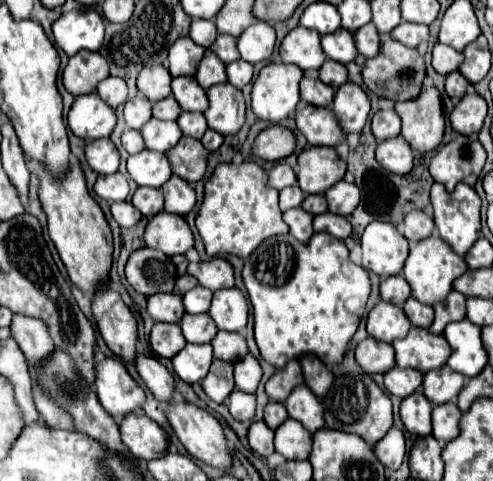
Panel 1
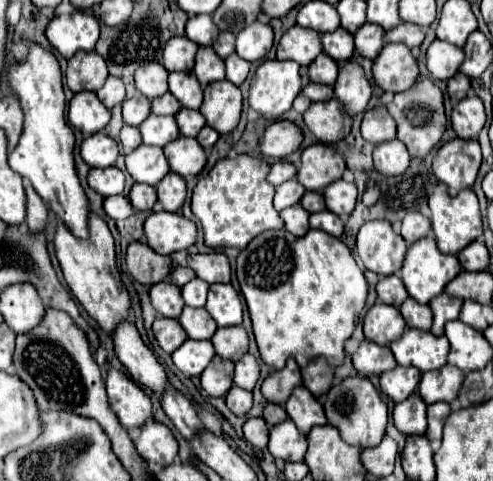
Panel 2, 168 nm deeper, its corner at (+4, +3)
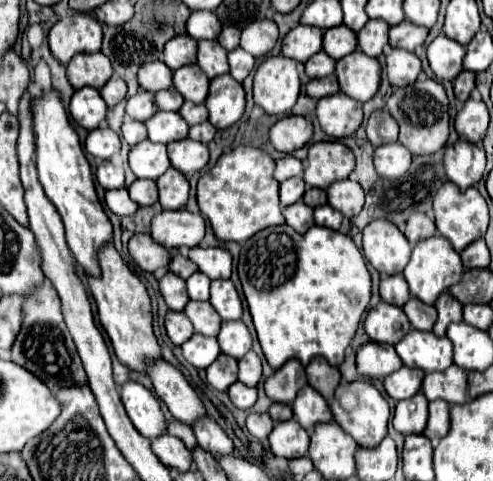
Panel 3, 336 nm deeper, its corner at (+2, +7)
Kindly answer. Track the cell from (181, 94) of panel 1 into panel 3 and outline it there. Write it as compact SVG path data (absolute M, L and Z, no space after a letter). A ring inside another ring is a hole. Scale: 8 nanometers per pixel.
M184 65L174 71L174 87L186 99L194 103L204 103L208 95L210 79L198 69L198 65Z

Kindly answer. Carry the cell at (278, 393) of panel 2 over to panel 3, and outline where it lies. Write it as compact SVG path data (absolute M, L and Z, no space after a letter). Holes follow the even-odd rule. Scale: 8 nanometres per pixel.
M290 359L286 361L286 365L282 365L278 371L274 371L274 375L270 375L264 383L266 395L272 401L278 403L292 403L298 389L302 389L306 385L306 373L304 367L300 365L300 361Z

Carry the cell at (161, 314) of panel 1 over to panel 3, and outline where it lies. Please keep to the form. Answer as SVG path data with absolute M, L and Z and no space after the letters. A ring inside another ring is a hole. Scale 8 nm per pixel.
M168 271L158 283L160 283L160 293L162 293L166 305L172 311L182 311L186 307L186 303L190 301L188 293L186 293L186 281Z

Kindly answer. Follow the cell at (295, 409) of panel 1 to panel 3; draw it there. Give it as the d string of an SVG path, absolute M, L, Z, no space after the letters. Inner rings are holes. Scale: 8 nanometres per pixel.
M310 385L298 391L298 397L292 403L294 419L310 433L316 423L328 423L332 419L328 403L320 397L318 391L310 389Z

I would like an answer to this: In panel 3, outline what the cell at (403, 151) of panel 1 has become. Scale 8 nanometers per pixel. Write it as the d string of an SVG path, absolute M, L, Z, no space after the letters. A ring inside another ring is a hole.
M386 143L374 151L374 167L384 179L398 179L410 167L410 151L400 143Z

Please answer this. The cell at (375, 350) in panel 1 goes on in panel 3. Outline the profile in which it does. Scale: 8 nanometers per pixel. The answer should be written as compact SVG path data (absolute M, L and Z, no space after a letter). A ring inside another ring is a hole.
M372 341L358 349L356 363L358 363L358 373L368 379L386 377L402 367L402 361L392 345L382 345Z

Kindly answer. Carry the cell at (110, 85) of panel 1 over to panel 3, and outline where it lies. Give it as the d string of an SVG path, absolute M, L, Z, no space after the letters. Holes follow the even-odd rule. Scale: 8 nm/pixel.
M112 75L110 81L100 89L100 95L106 101L108 109L112 109L114 105L118 105L126 97L126 83L118 75Z

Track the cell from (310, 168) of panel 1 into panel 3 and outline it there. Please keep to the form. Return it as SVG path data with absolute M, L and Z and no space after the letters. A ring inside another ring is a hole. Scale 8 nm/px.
M340 141L314 143L304 163L304 181L308 187L328 189L334 181L346 179L354 169L352 151Z

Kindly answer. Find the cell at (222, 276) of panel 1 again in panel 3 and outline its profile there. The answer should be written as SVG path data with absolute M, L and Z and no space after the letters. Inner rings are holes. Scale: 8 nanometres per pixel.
M192 247L190 249L190 259L210 279L230 279L232 255L226 249L220 249L220 247L208 247L208 249Z

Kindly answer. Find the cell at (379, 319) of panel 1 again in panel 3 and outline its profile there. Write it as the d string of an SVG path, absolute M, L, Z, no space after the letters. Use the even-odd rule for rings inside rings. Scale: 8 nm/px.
M380 301L374 309L368 311L366 321L364 321L366 335L374 343L386 343L386 345L396 345L406 333L410 333L412 325L402 311L402 307Z

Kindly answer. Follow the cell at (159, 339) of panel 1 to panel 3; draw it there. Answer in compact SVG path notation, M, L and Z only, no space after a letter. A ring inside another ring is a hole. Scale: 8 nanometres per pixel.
M168 311L164 327L166 327L166 333L168 333L168 337L170 337L170 341L174 345L182 345L184 341L188 341L194 335L192 323L190 323L190 319L184 313Z

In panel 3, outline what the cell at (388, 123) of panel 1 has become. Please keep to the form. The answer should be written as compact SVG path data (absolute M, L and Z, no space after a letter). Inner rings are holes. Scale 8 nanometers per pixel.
M378 109L368 119L366 135L374 147L394 143L398 139L398 123L390 117L390 113L386 113L386 109Z

